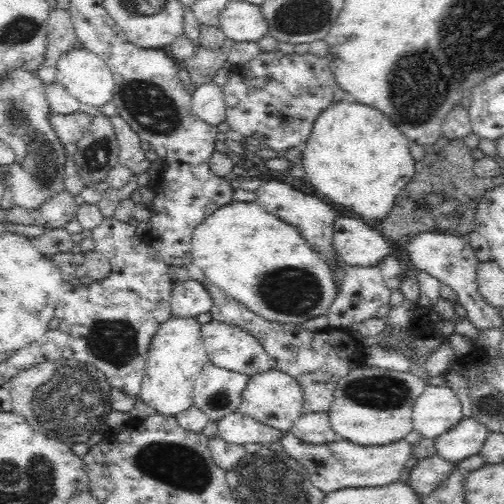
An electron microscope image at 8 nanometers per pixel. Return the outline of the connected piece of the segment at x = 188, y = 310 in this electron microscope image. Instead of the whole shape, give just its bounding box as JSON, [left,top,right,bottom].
[170,278,213,318]

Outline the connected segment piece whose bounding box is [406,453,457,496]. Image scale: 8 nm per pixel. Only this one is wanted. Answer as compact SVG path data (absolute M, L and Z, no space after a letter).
M434 453L428 458L422 458L410 470L410 477L406 481L417 494L428 495L436 491L444 480L452 473L457 464L443 460Z

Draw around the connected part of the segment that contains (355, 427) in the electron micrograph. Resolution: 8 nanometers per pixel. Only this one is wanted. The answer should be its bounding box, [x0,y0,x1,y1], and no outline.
[328,366,425,446]

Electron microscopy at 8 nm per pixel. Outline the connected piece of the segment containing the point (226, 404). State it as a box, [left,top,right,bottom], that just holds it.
[193,362,249,421]

